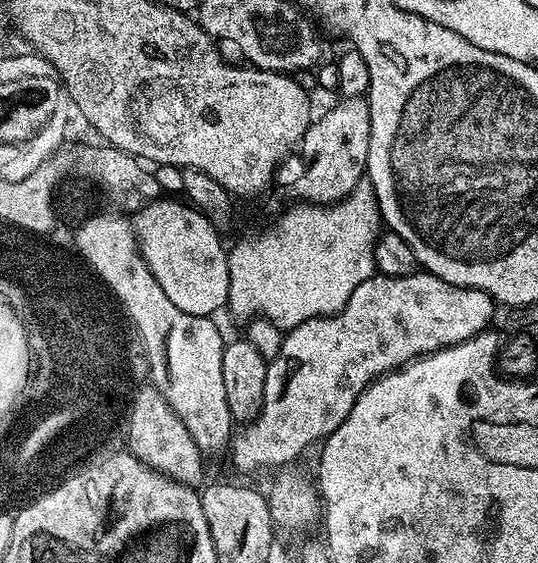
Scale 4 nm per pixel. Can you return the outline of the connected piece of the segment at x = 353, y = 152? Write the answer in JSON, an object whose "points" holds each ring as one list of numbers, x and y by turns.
{"points":[[353,97,339,102,329,113,315,118,309,125,302,150,308,160,304,174,296,181,296,193,301,202,332,205,349,197,359,181,365,180,370,151,370,107,364,97]]}

